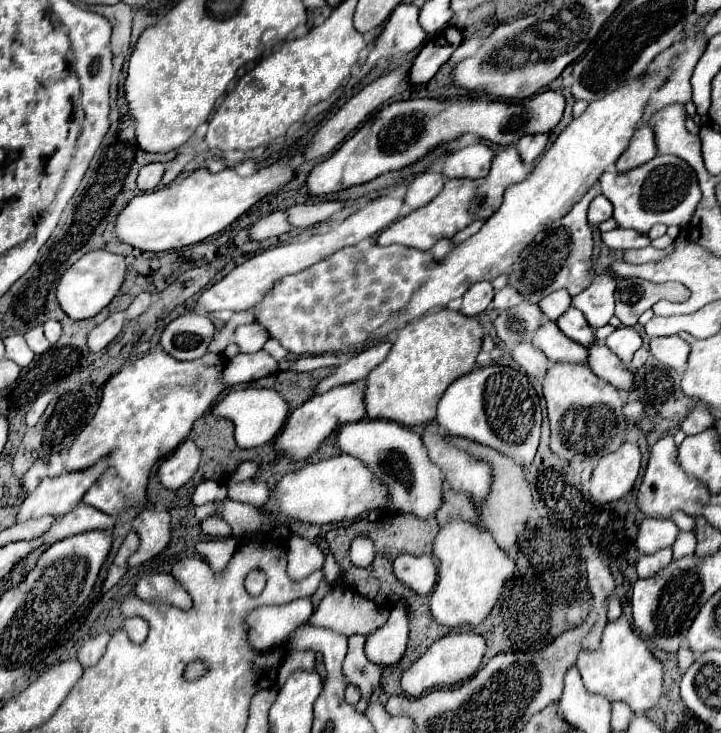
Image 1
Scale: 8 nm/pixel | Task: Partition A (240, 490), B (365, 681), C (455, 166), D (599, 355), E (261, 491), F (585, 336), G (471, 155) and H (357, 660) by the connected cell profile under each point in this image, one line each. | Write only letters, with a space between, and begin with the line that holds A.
A E
B H
C G
D
F

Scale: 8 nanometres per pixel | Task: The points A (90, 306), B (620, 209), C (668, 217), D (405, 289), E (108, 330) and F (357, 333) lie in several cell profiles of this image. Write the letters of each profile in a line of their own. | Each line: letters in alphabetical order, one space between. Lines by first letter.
A
B C
D F
E

